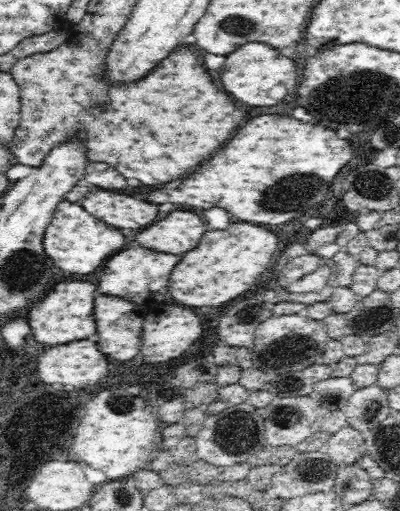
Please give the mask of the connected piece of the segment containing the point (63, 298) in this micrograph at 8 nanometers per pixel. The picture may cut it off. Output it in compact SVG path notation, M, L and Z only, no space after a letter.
M60 281L56 283L42 301L38 301L28 311L28 323L38 343L60 345L70 341L80 341L96 333L94 323L94 291L96 285L88 281Z

